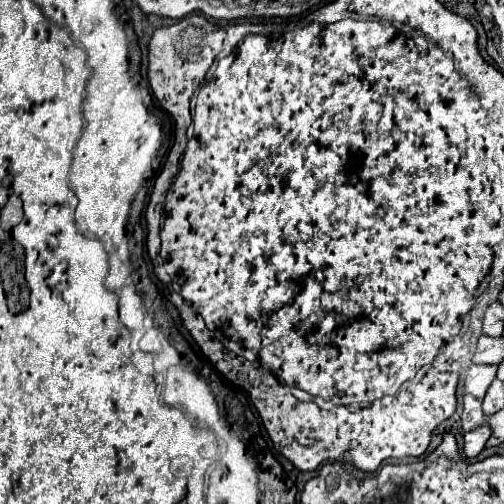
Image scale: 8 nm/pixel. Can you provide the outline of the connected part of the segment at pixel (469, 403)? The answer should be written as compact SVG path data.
M464 395L464 401L462 401L462 415L460 415L460 425L464 431L472 431L480 425L486 423L486 417L482 413L482 407L480 407L480 399L472 397L472 395Z

